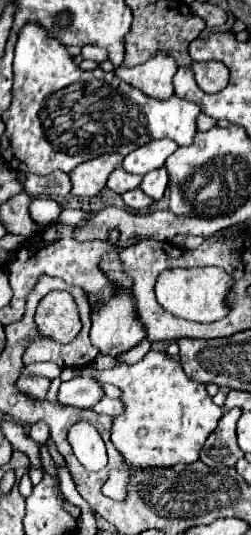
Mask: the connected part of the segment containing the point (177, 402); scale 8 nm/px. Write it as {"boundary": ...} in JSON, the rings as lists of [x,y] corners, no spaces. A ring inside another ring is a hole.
{"boundary":[[[149,350],[137,364],[119,364],[111,370],[95,374],[101,384],[111,382],[121,390],[123,414],[113,416],[111,442],[123,456],[125,466],[111,470],[103,484],[103,494],[111,500],[125,500],[129,476],[139,468],[171,468],[175,464],[193,464],[207,436],[223,416],[223,408],[215,406],[205,386],[189,380],[181,364],[165,352]]]}

